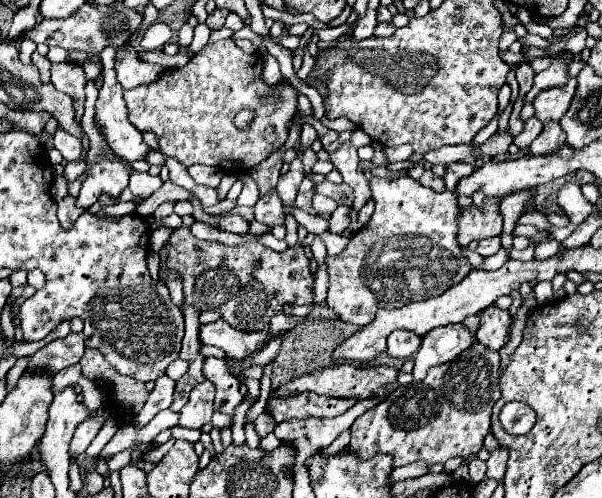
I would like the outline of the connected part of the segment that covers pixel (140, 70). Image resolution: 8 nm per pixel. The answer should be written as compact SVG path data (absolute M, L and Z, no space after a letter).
M123 45L115 53L115 73L117 73L117 81L121 83L123 89L131 89L131 87L151 83L163 71L165 71L165 67L161 67L161 65L141 61L133 47Z

